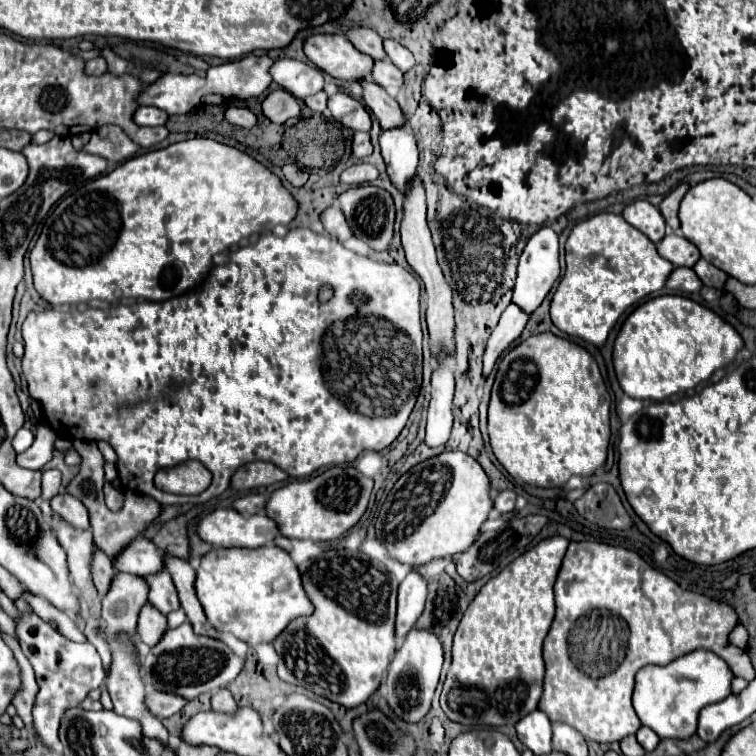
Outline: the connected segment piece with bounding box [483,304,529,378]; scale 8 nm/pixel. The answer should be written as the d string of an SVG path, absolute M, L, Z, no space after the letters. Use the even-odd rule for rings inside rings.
M509 304L507 310L503 312L497 328L493 330L491 338L487 340L487 350L483 356L483 378L487 378L495 366L495 362L499 360L499 356L503 354L503 350L521 336L525 324L527 324L529 316L519 308Z

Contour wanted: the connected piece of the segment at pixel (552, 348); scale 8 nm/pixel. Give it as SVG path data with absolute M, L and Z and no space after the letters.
M549 332L529 336L499 362L487 428L493 454L523 484L559 488L575 474L591 476L607 458L609 406L599 366L585 348Z

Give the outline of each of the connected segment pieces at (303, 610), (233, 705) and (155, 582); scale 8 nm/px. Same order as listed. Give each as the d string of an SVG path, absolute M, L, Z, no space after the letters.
M277 546L213 548L201 558L193 586L211 626L251 646L273 642L293 618L313 612L295 562Z
M225 688L225 690L219 690L217 694L213 694L211 708L217 712L233 712L233 710L237 710L237 702L233 700L231 692Z
M167 570L149 574L143 578L149 586L149 598L147 602L157 608L161 614L169 614L173 610L179 608L179 598L177 598L177 590L169 578Z

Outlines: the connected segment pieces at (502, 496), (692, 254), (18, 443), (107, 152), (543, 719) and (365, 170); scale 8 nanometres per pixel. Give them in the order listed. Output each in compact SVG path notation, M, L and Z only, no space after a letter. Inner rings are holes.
M501 490L493 500L493 506L499 512L511 512L513 504L515 504L515 492L513 490Z
M665 236L659 242L657 250L673 266L687 266L687 268L691 268L699 260L699 250L683 236Z
M21 428L21 430L17 432L17 438L13 440L13 448L15 448L17 452L25 452L25 450L33 444L33 440L35 440L33 432L27 430L27 428Z
M99 128L91 134L85 152L97 154L107 162L125 162L135 156L141 148L127 138L121 128Z
M533 710L521 722L517 722L519 740L533 754L549 754L551 748L551 720L543 710Z
M355 164L355 166L347 168L341 174L341 182L351 184L351 186L361 186L361 184L367 184L367 182L375 180L377 176L379 176L379 172L377 172L375 166L371 166L371 164Z

